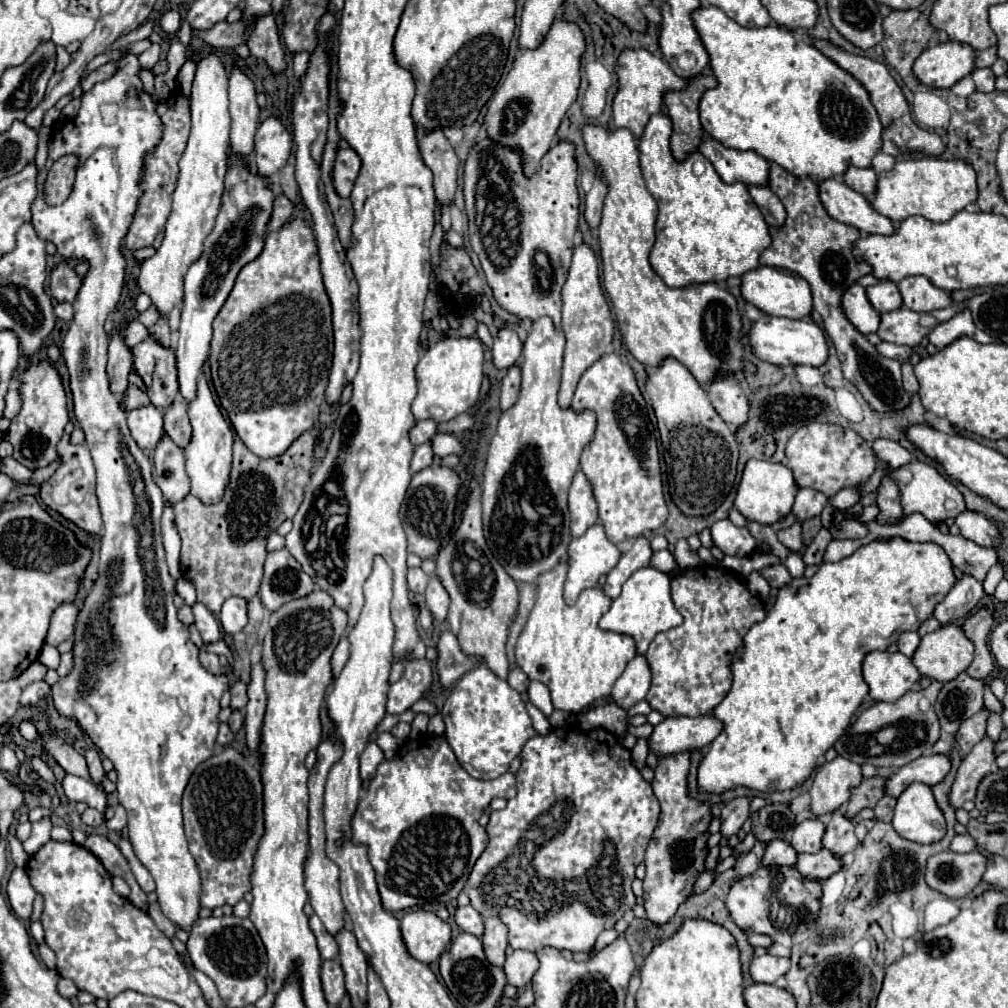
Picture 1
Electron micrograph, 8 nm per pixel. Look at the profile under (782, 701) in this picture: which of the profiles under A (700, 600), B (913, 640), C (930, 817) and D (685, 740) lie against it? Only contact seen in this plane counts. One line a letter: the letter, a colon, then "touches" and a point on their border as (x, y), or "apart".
A: touches (731, 661)
B: touches (905, 631)
C: apart
D: touches (720, 730)

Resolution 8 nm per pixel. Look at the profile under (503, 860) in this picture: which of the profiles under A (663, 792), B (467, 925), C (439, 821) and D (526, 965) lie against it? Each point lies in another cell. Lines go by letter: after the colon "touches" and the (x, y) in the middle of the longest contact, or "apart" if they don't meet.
A: touches (657, 821)
B: touches (477, 911)
C: touches (478, 856)
D: touches (525, 949)

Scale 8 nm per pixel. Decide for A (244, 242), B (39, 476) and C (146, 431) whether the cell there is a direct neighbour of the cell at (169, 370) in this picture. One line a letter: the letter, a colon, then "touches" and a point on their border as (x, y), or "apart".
A: touches (176, 371)
B: apart
C: touches (156, 406)

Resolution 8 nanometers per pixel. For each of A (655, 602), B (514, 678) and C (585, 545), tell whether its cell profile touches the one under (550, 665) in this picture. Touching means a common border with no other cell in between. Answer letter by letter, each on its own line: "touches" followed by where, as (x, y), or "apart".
A: touches (616, 632)
B: touches (523, 672)
C: touches (578, 594)

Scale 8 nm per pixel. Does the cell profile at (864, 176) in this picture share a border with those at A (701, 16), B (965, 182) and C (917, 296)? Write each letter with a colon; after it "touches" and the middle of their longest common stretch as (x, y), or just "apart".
A: touches (855, 166)
B: touches (876, 187)
C: apart

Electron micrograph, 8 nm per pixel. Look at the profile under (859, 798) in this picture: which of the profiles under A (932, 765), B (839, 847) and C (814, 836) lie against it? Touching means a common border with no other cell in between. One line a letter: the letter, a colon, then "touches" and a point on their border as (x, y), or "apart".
A: touches (882, 785)
B: touches (846, 816)
C: apart

